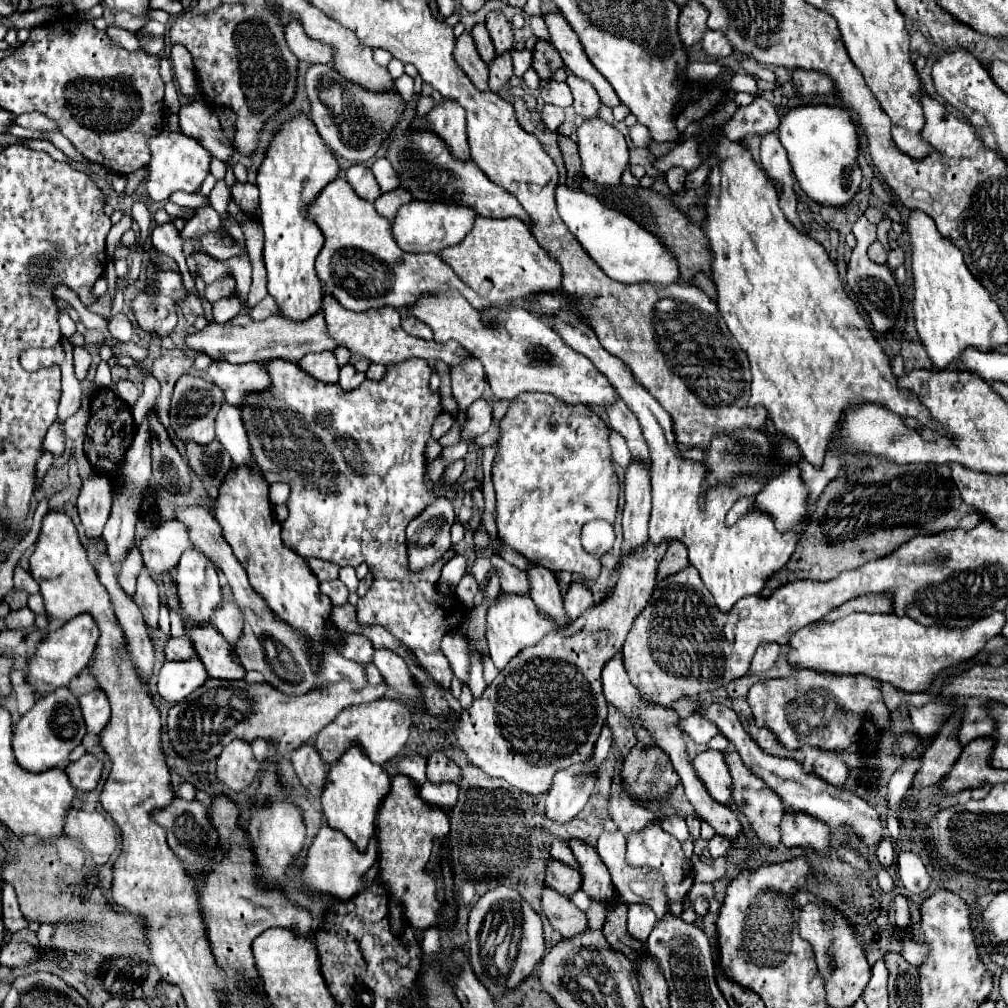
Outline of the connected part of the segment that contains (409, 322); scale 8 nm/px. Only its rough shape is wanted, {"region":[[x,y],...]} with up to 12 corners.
{"region":[[405,317],[401,327],[409,335],[433,339],[433,331],[415,317]]}

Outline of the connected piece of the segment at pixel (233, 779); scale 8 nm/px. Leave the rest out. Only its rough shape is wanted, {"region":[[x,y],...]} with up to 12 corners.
{"region":[[231,741],[217,757],[217,777],[245,791],[259,763],[251,745]]}

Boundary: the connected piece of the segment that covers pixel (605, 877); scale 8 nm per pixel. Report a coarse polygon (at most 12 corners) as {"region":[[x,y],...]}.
{"region":[[573,839],[583,891],[599,901],[613,901],[613,881],[597,851]]}

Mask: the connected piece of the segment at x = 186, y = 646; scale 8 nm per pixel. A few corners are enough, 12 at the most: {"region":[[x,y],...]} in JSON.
{"region":[[189,635],[171,637],[165,659],[187,661],[195,657]]}

